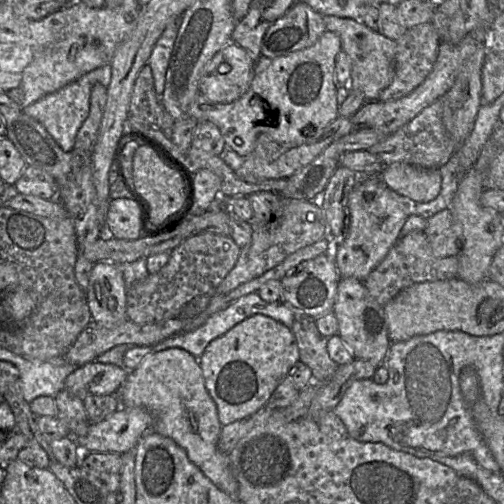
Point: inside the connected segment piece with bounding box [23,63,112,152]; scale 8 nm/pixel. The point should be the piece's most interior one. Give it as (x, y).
(62, 112)

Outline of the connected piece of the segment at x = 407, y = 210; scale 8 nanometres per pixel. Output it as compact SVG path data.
M358 176L358 182L348 198L350 227L345 238L330 253L340 277L363 281L399 240L399 233L407 217L414 214L415 204L409 198L391 190L381 178Z

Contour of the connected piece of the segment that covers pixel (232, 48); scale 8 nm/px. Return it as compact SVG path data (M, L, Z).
M230 40L205 65L199 92L213 104L228 104L239 99L250 87L256 62Z

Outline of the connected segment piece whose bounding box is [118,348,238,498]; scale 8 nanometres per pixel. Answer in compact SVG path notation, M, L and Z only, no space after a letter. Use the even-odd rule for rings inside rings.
M181 348L153 352L137 368L129 371L118 392L120 406L148 410L154 416L153 431L175 441L220 490L238 497L238 483L232 474L228 453L218 448L222 425L216 404L205 387L198 358Z

